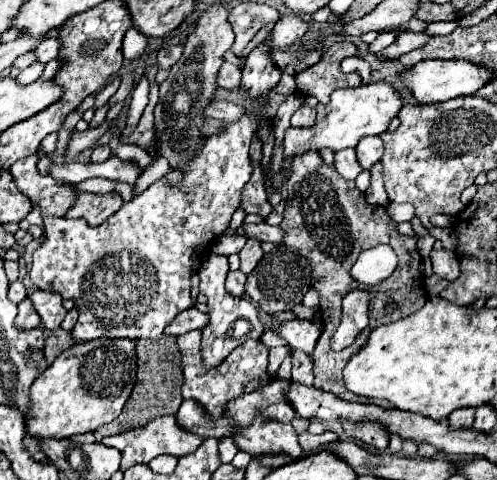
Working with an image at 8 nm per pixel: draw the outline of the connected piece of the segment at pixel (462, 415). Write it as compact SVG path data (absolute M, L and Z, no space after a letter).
M457 408L457 412L453 412L453 416L449 416L449 424L455 428L469 428L473 426L473 418L475 418L475 408Z

